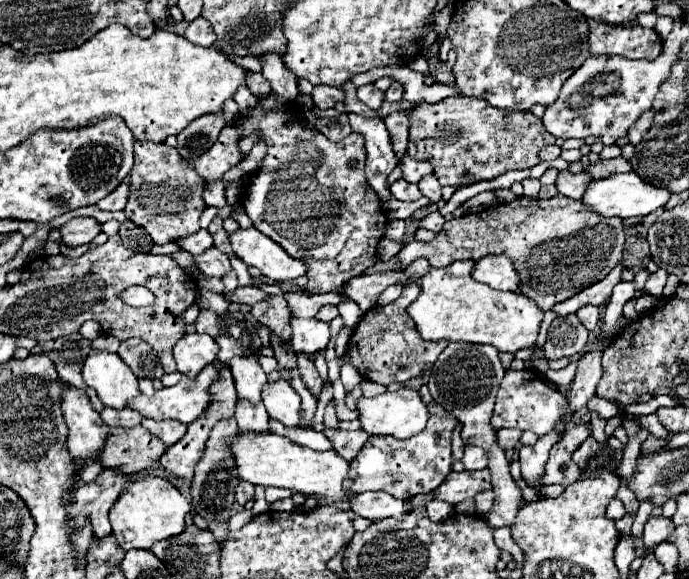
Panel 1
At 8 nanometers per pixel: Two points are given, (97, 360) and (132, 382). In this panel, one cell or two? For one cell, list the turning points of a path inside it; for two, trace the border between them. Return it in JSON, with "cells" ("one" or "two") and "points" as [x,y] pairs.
{"cells":"one","points":[[124,387]]}

